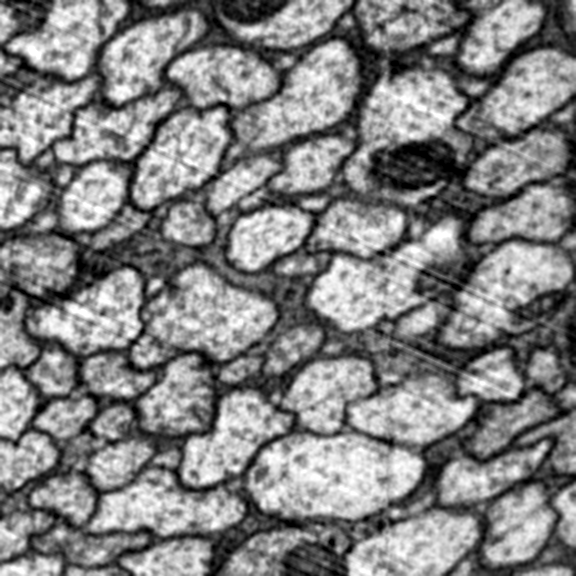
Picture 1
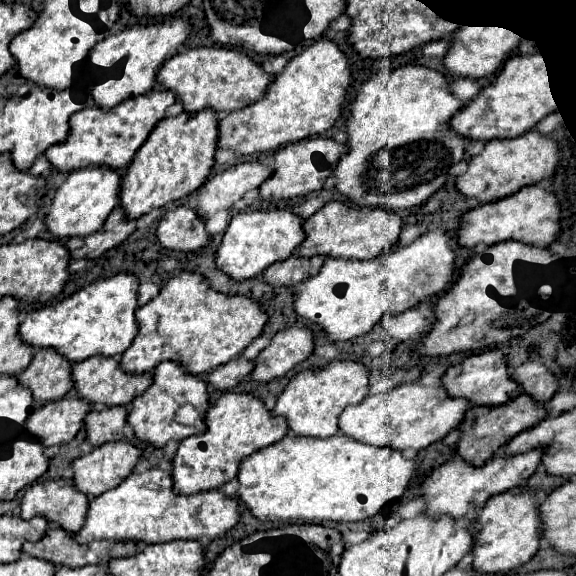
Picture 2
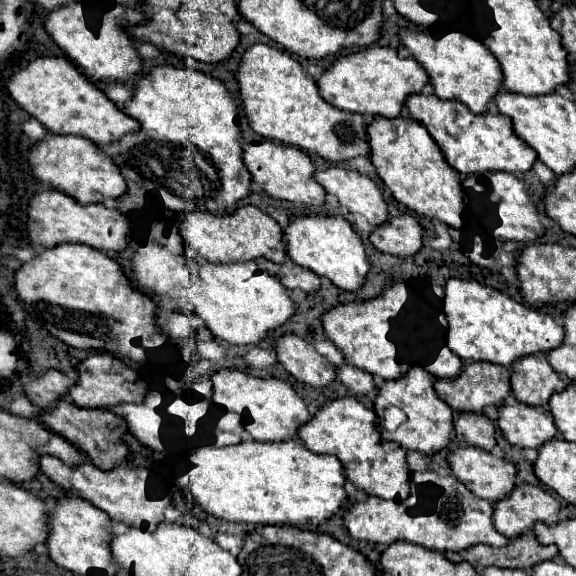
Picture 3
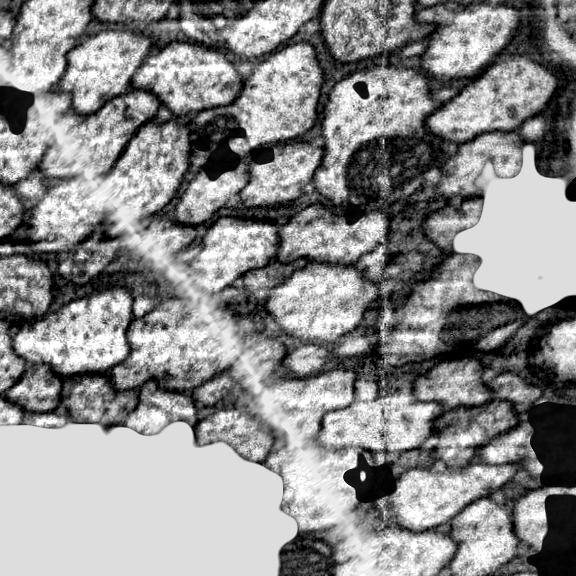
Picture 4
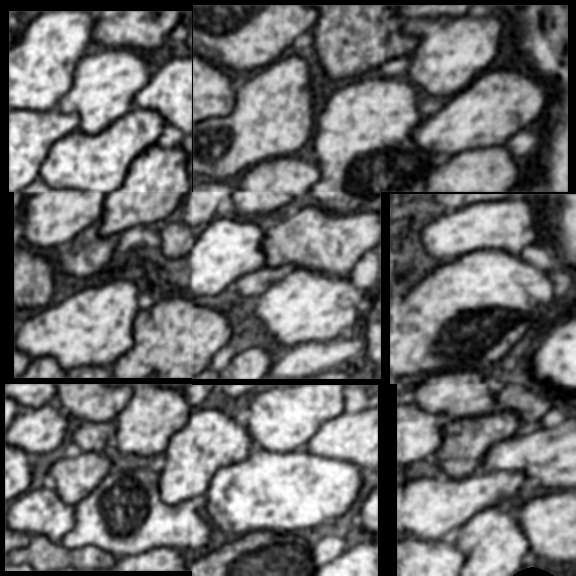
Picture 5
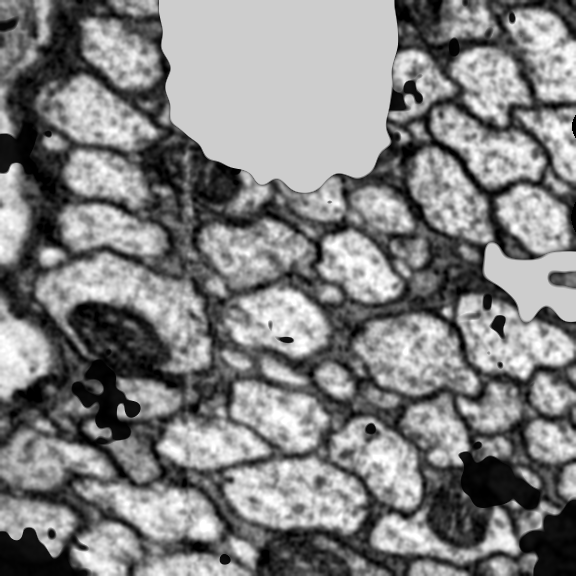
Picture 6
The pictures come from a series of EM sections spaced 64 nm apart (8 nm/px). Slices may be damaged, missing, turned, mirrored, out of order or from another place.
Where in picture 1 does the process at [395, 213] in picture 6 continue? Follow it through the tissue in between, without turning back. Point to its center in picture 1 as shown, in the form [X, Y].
[248, 175]

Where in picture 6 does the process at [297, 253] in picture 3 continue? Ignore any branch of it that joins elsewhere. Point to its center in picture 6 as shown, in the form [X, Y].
[348, 257]

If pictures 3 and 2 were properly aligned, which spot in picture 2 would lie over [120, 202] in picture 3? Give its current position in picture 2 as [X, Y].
[455, 202]

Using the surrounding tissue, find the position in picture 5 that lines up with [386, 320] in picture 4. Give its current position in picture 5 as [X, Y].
[395, 326]

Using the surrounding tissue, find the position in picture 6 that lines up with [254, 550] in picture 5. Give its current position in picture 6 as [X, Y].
[314, 550]

